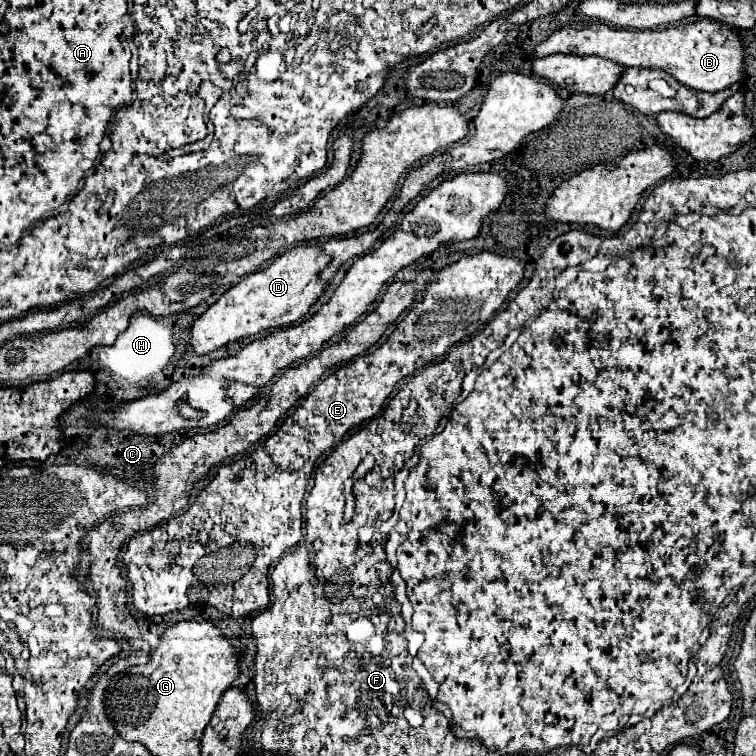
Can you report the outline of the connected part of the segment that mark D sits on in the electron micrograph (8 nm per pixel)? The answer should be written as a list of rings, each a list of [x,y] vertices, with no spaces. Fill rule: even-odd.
[[[296,246],[278,256],[266,270],[242,278],[194,322],[190,330],[194,352],[202,356],[220,346],[226,346],[228,342],[236,342],[264,330],[276,330],[298,322],[324,294],[328,280],[318,278],[318,274],[330,264],[330,260],[332,256],[326,254],[320,246]]]

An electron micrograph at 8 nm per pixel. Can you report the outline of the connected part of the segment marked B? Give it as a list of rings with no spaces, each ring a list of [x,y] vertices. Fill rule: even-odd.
[[[706,18],[692,24],[678,24],[670,30],[622,30],[600,22],[580,22],[554,32],[546,42],[538,44],[534,54],[536,58],[542,58],[556,52],[580,56],[594,54],[614,60],[626,68],[660,68],[690,90],[702,92],[726,90],[730,84],[740,82],[746,70],[742,38],[732,32],[732,26]]]

